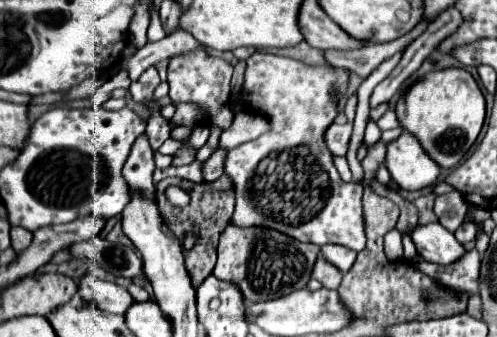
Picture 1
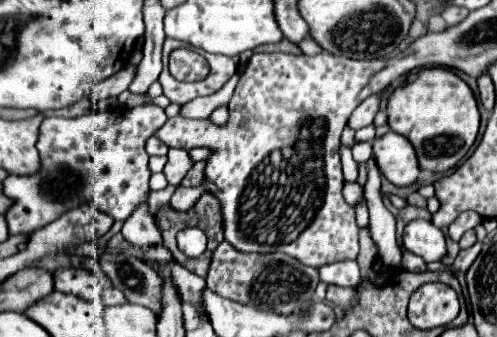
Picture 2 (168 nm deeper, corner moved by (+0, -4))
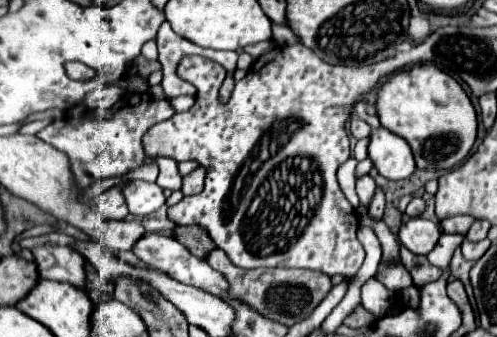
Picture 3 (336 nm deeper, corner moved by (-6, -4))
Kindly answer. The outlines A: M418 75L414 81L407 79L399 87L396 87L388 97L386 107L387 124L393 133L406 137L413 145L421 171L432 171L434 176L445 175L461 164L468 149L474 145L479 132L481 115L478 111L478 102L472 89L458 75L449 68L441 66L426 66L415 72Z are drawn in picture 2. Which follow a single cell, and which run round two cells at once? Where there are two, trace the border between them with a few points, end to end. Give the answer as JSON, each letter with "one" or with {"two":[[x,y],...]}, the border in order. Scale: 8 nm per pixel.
{"A":"one"}

